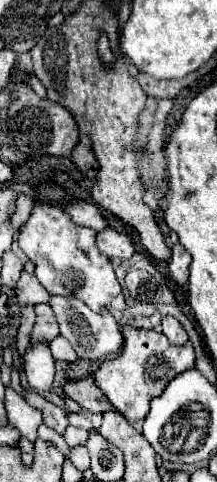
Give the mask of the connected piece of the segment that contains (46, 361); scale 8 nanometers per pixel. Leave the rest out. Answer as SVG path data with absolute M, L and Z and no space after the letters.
M46 344L28 346L24 354L24 368L28 384L38 392L50 392L54 382L54 358Z

